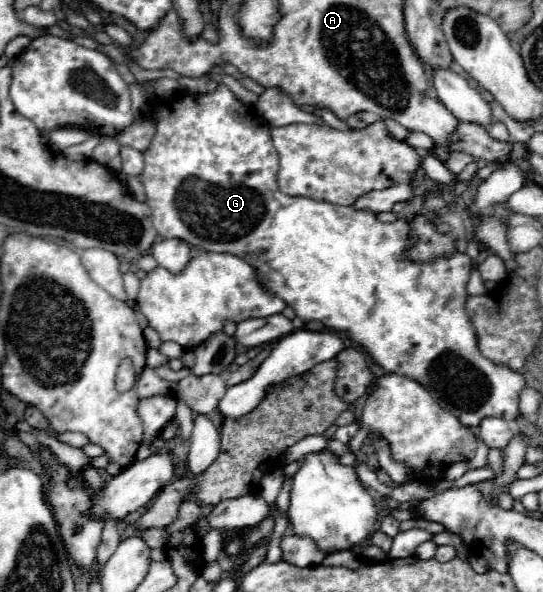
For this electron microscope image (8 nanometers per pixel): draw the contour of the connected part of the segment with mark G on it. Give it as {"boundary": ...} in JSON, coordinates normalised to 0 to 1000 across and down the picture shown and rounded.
{"boundary":[[[403,140],[396,154],[374,157],[374,160],[348,160],[348,157],[333,157],[333,164],[319,164],[308,167],[304,174],[297,174],[297,191],[274,194],[285,204],[285,228],[278,245],[263,255],[267,265],[267,285],[263,285],[263,316],[267,316],[267,329],[271,329],[271,346],[282,356],[282,383],[293,390],[297,400],[315,404],[326,400],[341,410],[348,410],[359,421],[370,424],[389,424],[389,427],[429,427],[451,441],[459,441],[459,448],[466,454],[473,454],[473,468],[484,481],[484,488],[492,495],[503,495],[510,502],[517,502],[532,519],[543,522],[547,535],[554,535],[562,546],[565,542],[591,542],[602,556],[613,559],[632,559],[639,563],[650,576],[657,576],[661,583],[672,586],[672,593],[716,630],[731,630],[731,633],[750,633],[753,640],[772,644],[801,677],[808,677],[820,691],[827,691],[838,704],[849,708],[853,718],[860,721],[878,721],[882,711],[890,704],[930,704],[930,708],[948,708],[956,701],[952,694],[952,671],[959,664],[959,657],[967,654],[967,640],[952,630],[941,627],[937,620],[923,620],[904,613],[901,606],[893,606],[882,590],[878,590],[878,566],[875,556],[856,529],[856,508],[860,508],[860,492],[856,481],[864,475],[864,461],[867,461],[867,441],[856,427],[838,424],[831,434],[823,438],[805,438],[794,444],[761,444],[742,438],[742,427],[753,421],[757,404],[753,404],[753,377],[746,370],[731,370],[727,377],[698,377],[691,370],[691,360],[680,356],[657,356],[650,350],[632,350],[632,346],[613,346],[606,340],[580,340],[580,336],[562,336],[562,333],[536,333],[514,323],[510,316],[510,285],[514,285],[514,265],[510,255],[499,242],[499,215],[477,201],[477,191],[466,181],[455,181],[451,174],[444,174],[418,144]]]}

